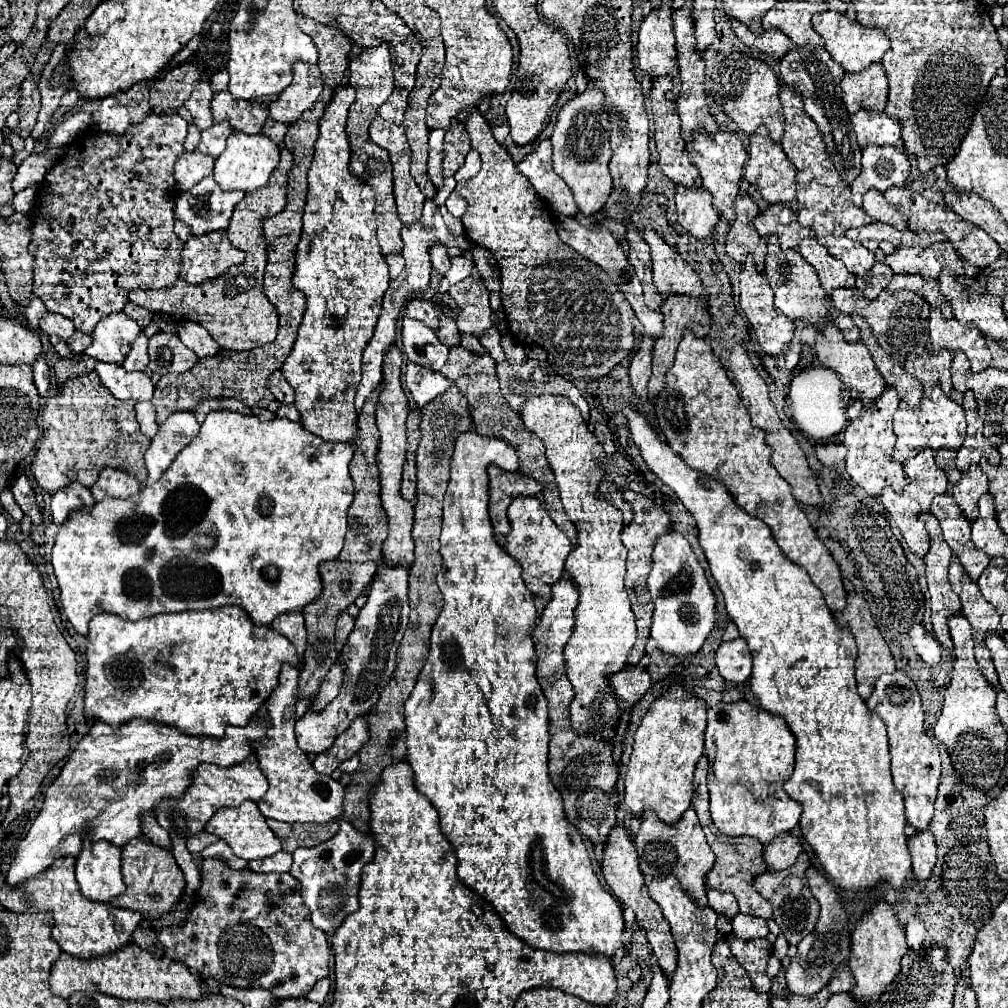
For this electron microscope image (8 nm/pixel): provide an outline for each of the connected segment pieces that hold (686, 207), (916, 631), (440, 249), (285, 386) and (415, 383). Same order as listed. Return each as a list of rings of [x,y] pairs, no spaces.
[[[676,186],[678,222],[696,238],[706,238],[718,222],[718,210],[712,206],[712,196],[702,188]]]
[[[916,624],[910,630],[910,640],[918,652],[918,656],[926,662],[926,664],[938,664],[942,660],[942,646],[940,642],[936,642],[934,634],[928,632],[922,624]]]
[[[438,242],[432,244],[432,250],[430,250],[430,260],[432,260],[432,266],[440,272],[440,274],[446,274],[448,268],[450,268],[450,256],[446,252],[446,246],[440,246]]]
[[[274,374],[270,378],[268,388],[276,396],[278,402],[282,402],[282,404],[292,404],[294,402],[294,390],[292,390],[292,386],[280,374]]]
[[[414,362],[406,364],[404,378],[406,378],[412,398],[416,400],[416,404],[420,408],[426,406],[432,398],[444,394],[448,390],[448,386],[452,386],[452,382],[448,378],[444,378],[440,372],[424,370],[424,366],[416,366]]]

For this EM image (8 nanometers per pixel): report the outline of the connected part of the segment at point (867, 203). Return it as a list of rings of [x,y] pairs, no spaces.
[[[868,190],[864,194],[864,204],[862,204],[864,212],[872,216],[874,222],[886,222],[896,226],[898,230],[904,230],[908,226],[908,220],[904,218],[904,214],[900,214],[900,210],[896,210],[896,206],[888,204],[886,198],[878,192],[878,190]]]

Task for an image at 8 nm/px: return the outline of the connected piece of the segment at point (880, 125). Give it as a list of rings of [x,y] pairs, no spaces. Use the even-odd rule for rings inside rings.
[[[860,110],[850,116],[850,122],[854,126],[856,138],[860,148],[866,144],[896,144],[900,140],[900,120],[894,116],[888,116],[886,112],[870,112]]]

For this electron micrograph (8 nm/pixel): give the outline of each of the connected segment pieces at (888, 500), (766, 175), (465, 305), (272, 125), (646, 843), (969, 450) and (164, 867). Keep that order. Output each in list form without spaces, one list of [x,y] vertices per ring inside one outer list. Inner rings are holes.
[[[922,450],[918,456],[910,458],[908,462],[904,462],[903,470],[909,484],[906,486],[906,490],[902,490],[900,494],[896,494],[892,488],[884,488],[882,494],[880,494],[880,500],[884,504],[884,508],[888,510],[890,518],[896,522],[896,526],[902,530],[902,536],[906,540],[906,544],[910,546],[910,550],[918,556],[918,558],[924,558],[924,554],[928,552],[928,530],[924,526],[924,522],[916,516],[920,516],[922,512],[926,512],[934,500],[934,496],[938,494],[944,494],[946,488],[948,488],[948,480],[946,480],[946,474],[944,470],[940,470],[936,464],[934,464],[934,450]]]
[[[758,126],[758,130],[750,136],[750,148],[748,148],[748,160],[744,166],[744,176],[750,184],[758,186],[764,200],[770,204],[788,204],[794,212],[798,212],[798,200],[796,200],[796,168],[786,158],[782,144],[772,142],[768,138],[768,128]]]
[[[470,274],[462,282],[454,284],[448,294],[456,300],[458,312],[458,330],[462,334],[472,334],[480,338],[492,326],[492,308],[488,304],[488,290],[480,276]]]
[[[268,118],[266,124],[264,124],[264,128],[262,128],[262,132],[264,132],[270,140],[274,140],[278,146],[282,146],[282,140],[284,140],[284,136],[286,136],[286,130],[288,130],[286,124],[276,122],[276,120],[272,120],[272,118]]]
[[[690,806],[676,824],[664,824],[652,810],[644,810],[642,826],[634,838],[636,852],[640,856],[640,870],[648,878],[664,878],[674,874],[680,880],[680,886],[694,898],[694,902],[704,908],[706,902],[706,888],[704,878],[706,872],[714,866],[714,852],[710,850],[706,836],[698,824],[698,816]]]
[[[970,390],[964,394],[962,406],[964,406],[964,412],[966,412],[968,436],[966,436],[964,444],[962,444],[962,448],[958,450],[956,466],[962,472],[966,472],[968,466],[974,464],[974,462],[980,462],[982,456],[990,458],[990,454],[994,452],[994,446],[984,438],[984,426],[980,422],[980,414],[976,410],[976,400],[974,400],[974,394]]]
[[[140,836],[122,848],[122,876],[126,882],[126,890],[124,894],[112,898],[110,904],[118,908],[136,910],[146,918],[158,918],[170,912],[186,886],[184,874],[176,866],[172,852],[150,842],[146,836]]]

